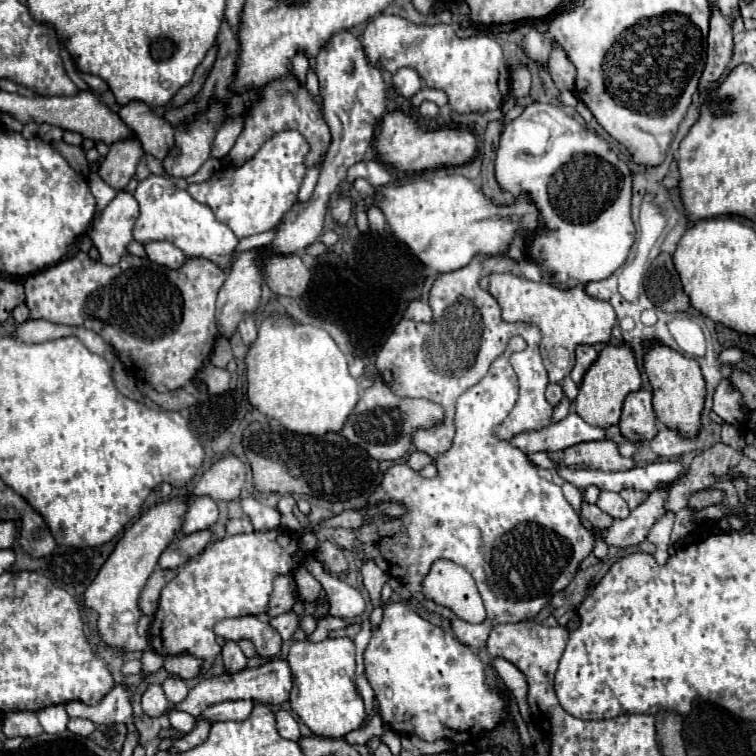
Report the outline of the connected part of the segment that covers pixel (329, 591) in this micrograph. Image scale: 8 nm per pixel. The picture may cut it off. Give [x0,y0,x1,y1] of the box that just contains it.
[305,556,365,618]

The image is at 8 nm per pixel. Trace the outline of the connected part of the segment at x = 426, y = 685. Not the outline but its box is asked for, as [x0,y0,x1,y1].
[363,602,507,742]

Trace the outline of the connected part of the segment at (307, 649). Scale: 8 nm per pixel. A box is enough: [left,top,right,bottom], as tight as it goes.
[287,636,365,738]

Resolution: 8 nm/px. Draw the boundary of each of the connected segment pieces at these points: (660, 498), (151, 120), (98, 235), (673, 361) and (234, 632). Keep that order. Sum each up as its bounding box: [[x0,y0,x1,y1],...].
[[601,482,671,546],[119,102,173,160],[89,192,139,266],[643,340,705,436],[215,616,283,660]]

